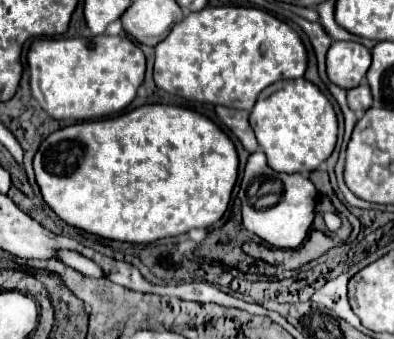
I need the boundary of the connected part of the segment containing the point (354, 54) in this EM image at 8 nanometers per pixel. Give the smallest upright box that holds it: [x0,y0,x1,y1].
[327,41,371,89]

